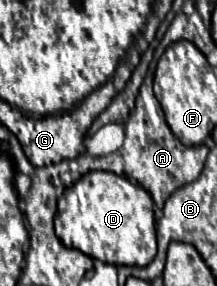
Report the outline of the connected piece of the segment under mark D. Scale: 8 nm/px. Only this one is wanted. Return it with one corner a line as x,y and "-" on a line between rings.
92,170
64,190
54,218
58,238
86,256
116,266
146,266
156,256
154,202
148,190
114,172

